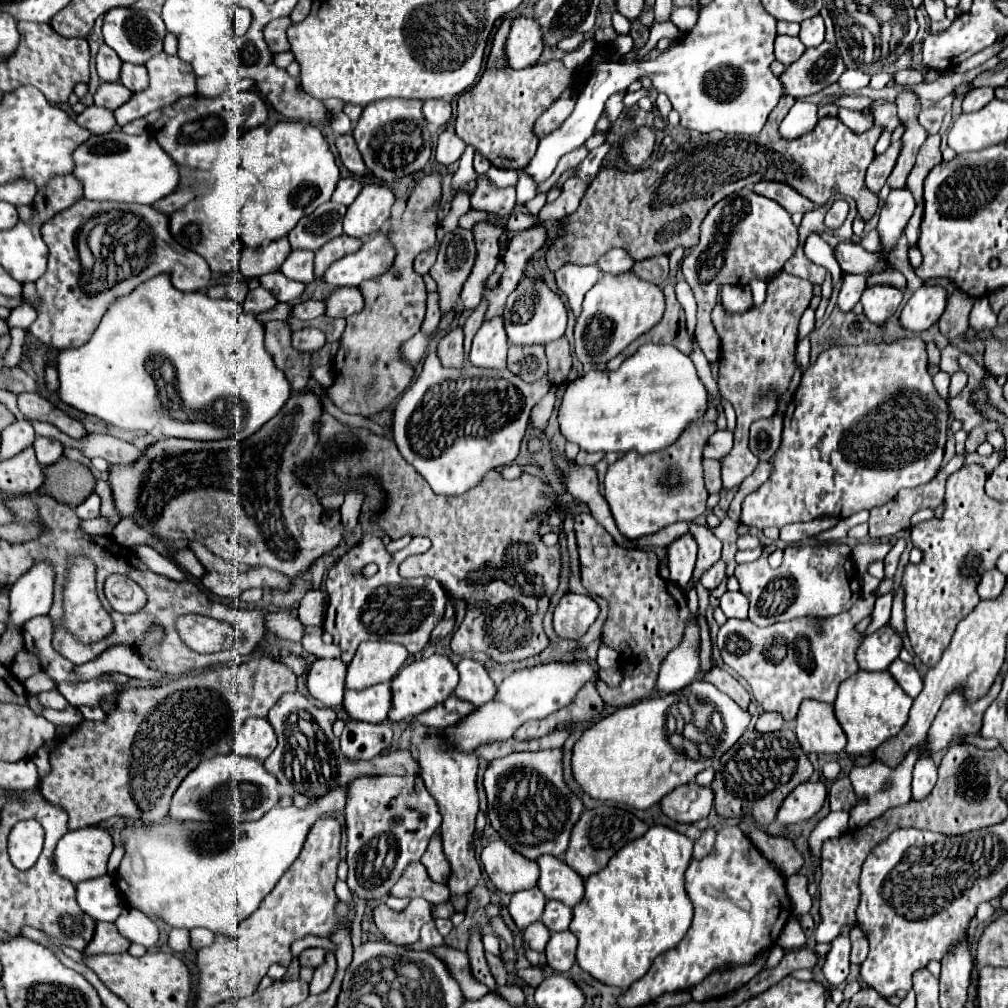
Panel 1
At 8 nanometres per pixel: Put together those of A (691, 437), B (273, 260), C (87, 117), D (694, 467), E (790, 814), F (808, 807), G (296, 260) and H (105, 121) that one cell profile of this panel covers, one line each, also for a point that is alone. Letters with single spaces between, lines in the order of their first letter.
A D
B
C H
E F
G

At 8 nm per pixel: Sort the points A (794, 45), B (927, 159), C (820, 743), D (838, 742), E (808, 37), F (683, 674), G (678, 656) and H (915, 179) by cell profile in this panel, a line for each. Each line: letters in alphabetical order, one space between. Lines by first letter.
A
B H
C D
E
F G

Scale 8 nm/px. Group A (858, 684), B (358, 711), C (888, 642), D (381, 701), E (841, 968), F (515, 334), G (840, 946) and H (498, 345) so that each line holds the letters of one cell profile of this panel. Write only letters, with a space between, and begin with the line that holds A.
A
B D
C
E G
F
H

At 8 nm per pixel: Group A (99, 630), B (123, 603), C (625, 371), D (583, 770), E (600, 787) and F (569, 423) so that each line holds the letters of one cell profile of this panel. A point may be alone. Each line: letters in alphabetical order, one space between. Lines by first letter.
A
B
C F
D E

